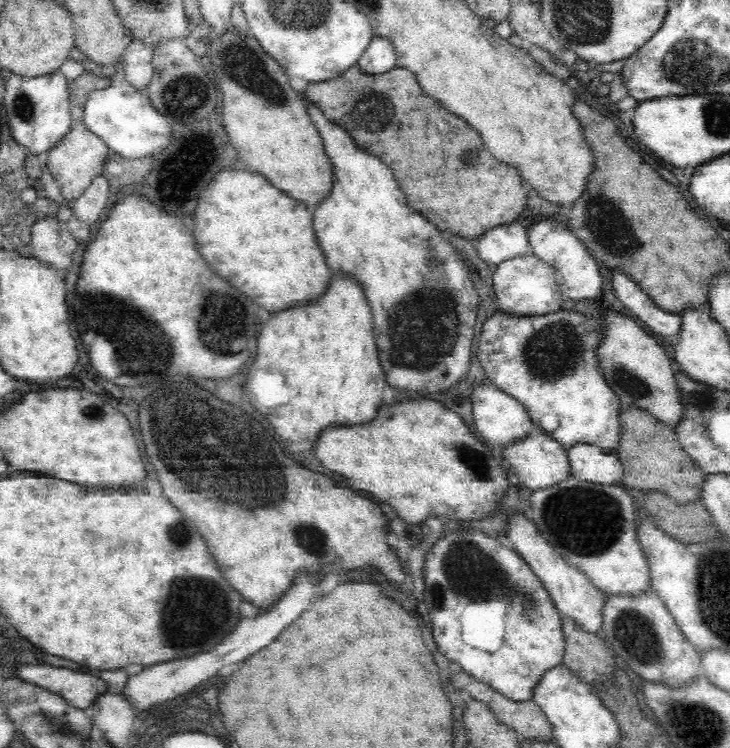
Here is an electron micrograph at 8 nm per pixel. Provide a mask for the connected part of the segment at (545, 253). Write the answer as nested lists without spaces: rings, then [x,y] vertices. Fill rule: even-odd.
[[[563,218],[534,220],[528,228],[525,228],[526,238],[531,246],[530,252],[554,269],[555,279],[563,297],[572,300],[592,298],[600,294],[600,288],[602,288],[602,276],[600,276],[598,264],[590,258],[582,241],[564,226],[564,222]]]

